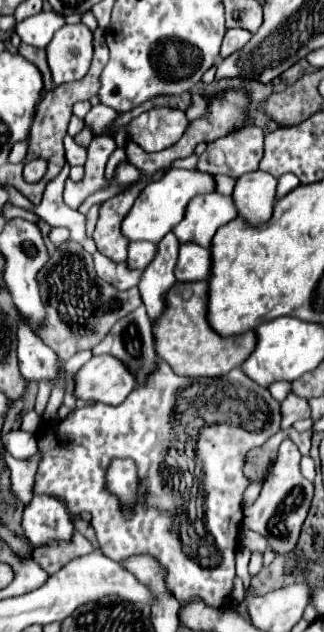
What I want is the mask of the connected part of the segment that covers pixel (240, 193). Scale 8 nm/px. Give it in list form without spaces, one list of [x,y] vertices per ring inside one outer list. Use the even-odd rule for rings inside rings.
[[[260,169],[242,175],[236,181],[232,193],[238,217],[242,217],[252,227],[266,223],[266,219],[272,217],[276,185],[278,181]]]

